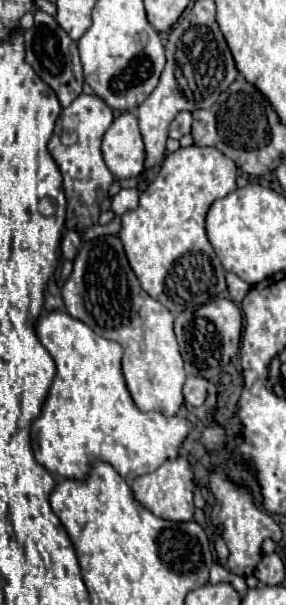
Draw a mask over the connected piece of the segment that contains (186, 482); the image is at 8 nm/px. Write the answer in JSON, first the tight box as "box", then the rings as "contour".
{"box":[131,455,195,521],"contour":[[[179,455],[175,459],[167,459],[157,471],[141,475],[131,481],[135,499],[149,507],[153,515],[167,519],[167,521],[189,521],[193,519],[193,489],[195,489],[195,473],[191,463],[185,459],[185,455]]]}

